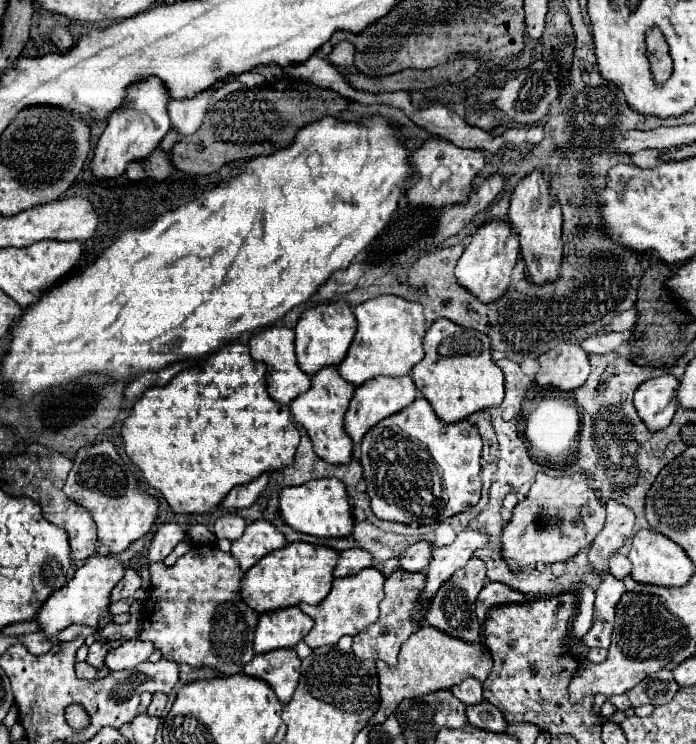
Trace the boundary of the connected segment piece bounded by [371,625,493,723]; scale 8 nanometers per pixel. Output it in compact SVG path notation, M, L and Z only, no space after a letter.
M425 625L417 629L399 651L399 663L395 667L387 667L383 661L377 661L377 675L379 675L379 691L381 691L381 705L377 713L371 717L371 723L383 723L401 703L401 699L419 697L423 693L451 689L469 677L484 682L493 667L491 653L483 645L471 645Z

